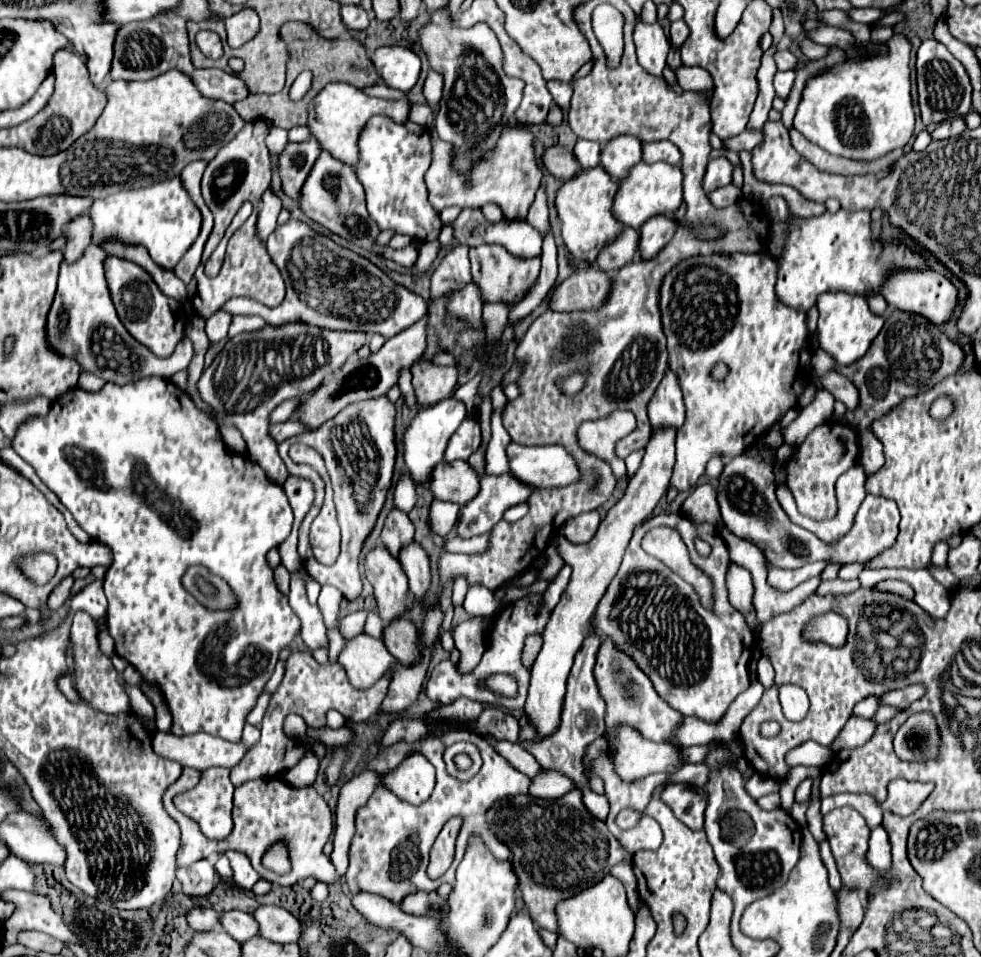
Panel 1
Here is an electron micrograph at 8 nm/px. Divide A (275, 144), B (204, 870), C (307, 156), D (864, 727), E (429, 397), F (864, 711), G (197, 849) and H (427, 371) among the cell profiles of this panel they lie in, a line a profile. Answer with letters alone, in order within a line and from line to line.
A
B
C
D
E H
F
G

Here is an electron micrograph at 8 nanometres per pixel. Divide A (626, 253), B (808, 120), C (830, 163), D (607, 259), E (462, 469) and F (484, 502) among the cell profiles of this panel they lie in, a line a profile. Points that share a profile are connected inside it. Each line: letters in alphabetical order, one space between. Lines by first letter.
A D
B
C
E
F

